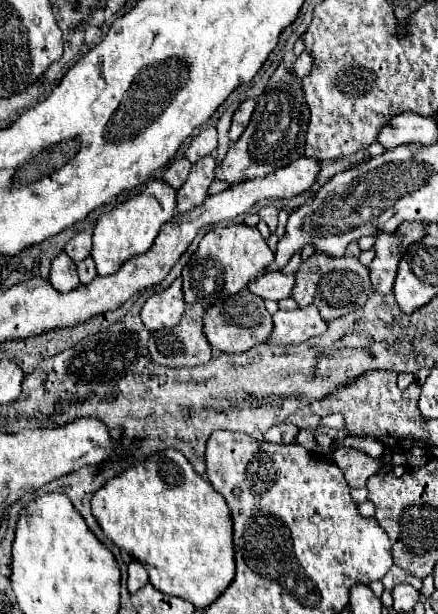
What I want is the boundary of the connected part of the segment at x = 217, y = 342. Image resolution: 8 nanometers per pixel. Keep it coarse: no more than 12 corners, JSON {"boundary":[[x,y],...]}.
{"boundary":[[243,289],[203,315],[203,333],[223,353],[261,345],[273,321]]}

